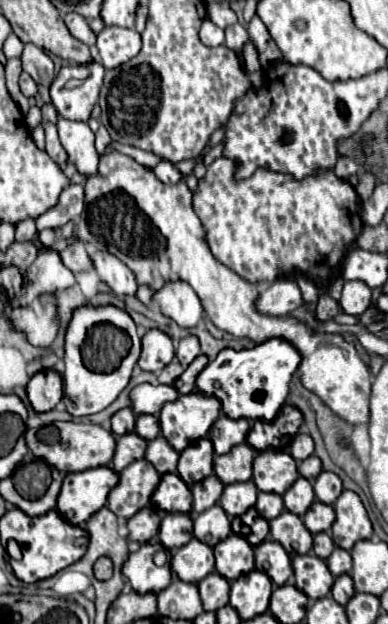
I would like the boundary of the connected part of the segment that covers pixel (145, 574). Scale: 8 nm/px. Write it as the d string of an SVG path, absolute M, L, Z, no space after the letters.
M146 543L136 553L130 553L130 557L122 567L124 577L130 581L132 589L140 595L158 593L170 585L170 579L172 579L170 565L164 563L162 567L156 567L152 561L154 553L156 553L156 547Z

